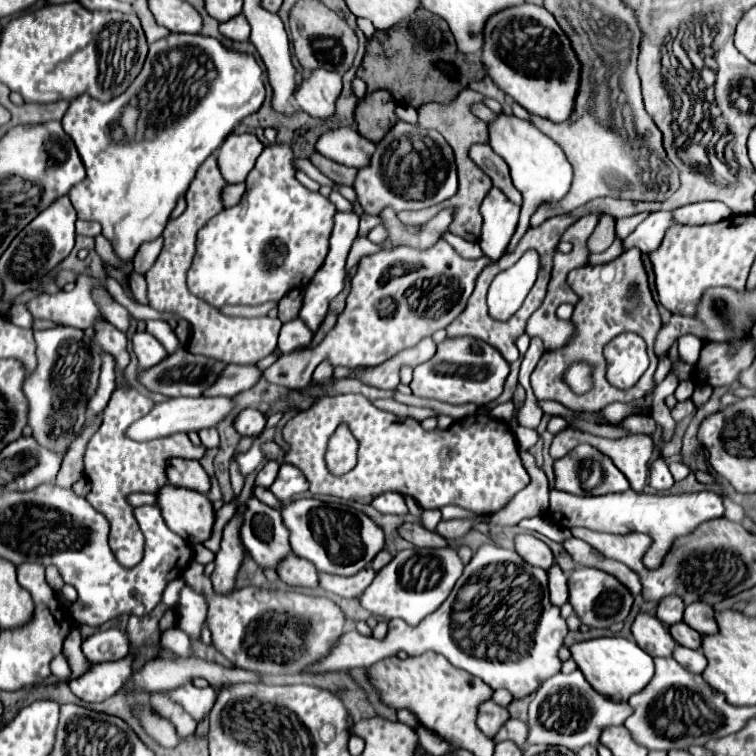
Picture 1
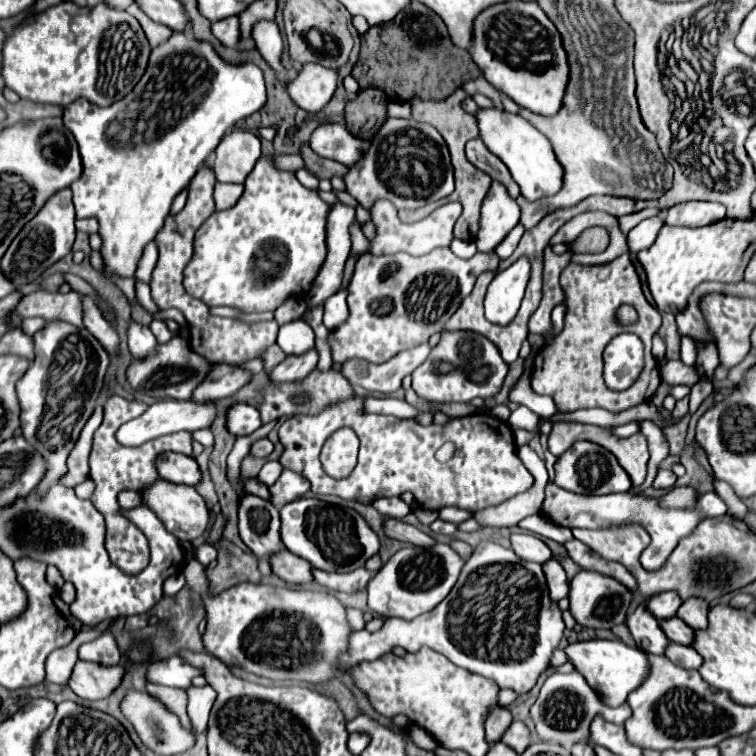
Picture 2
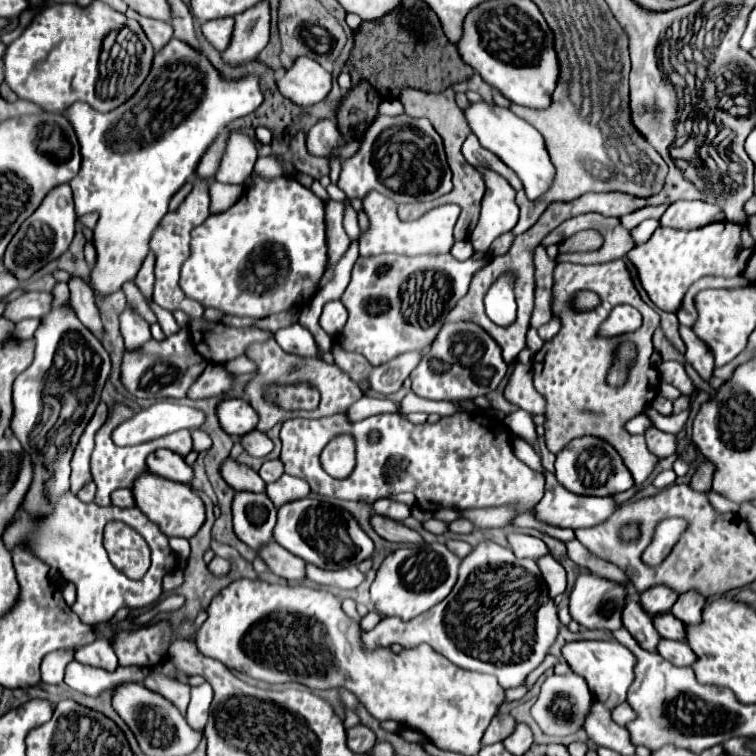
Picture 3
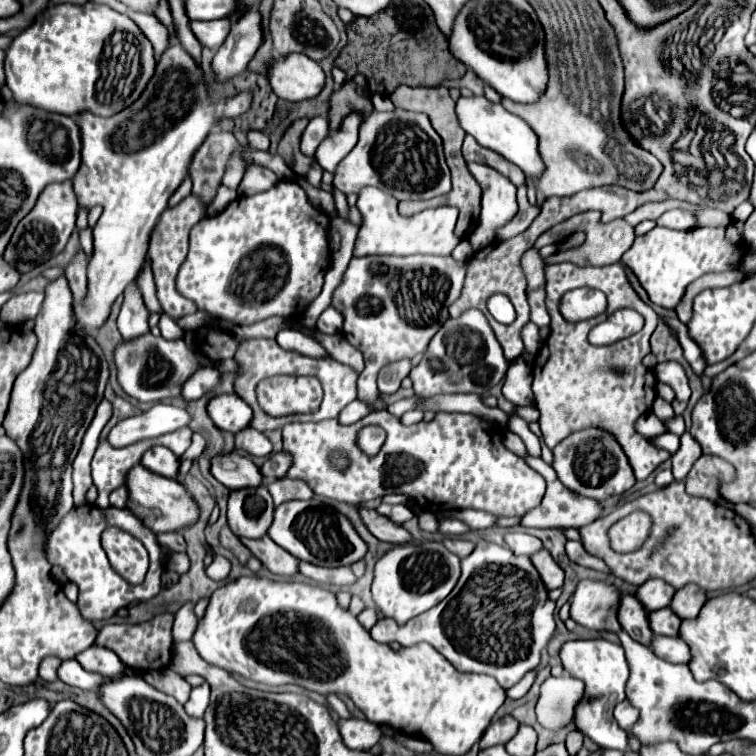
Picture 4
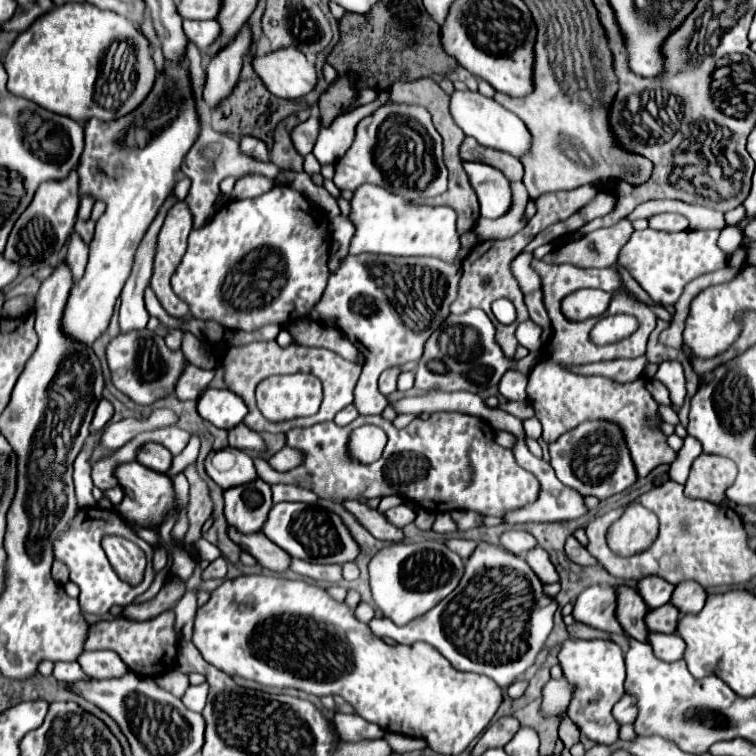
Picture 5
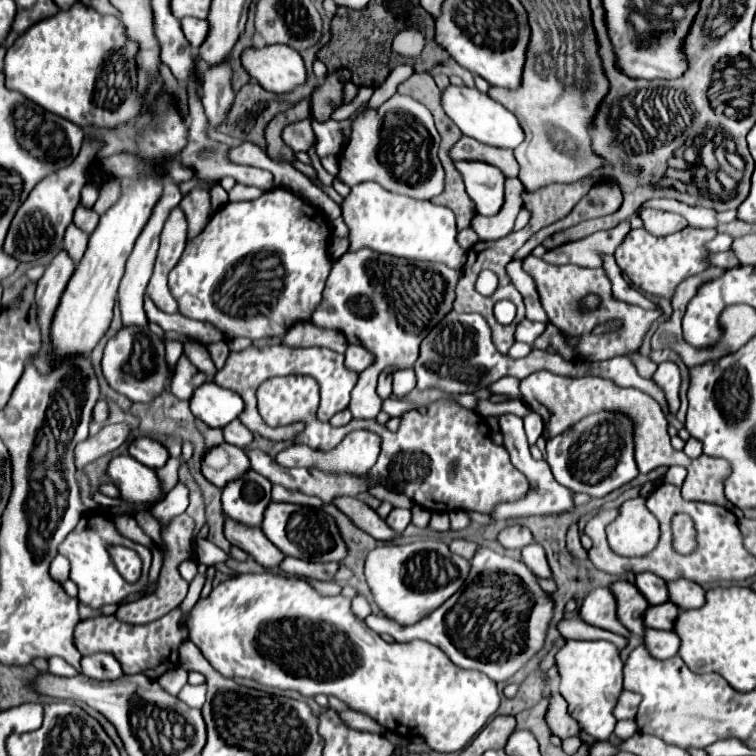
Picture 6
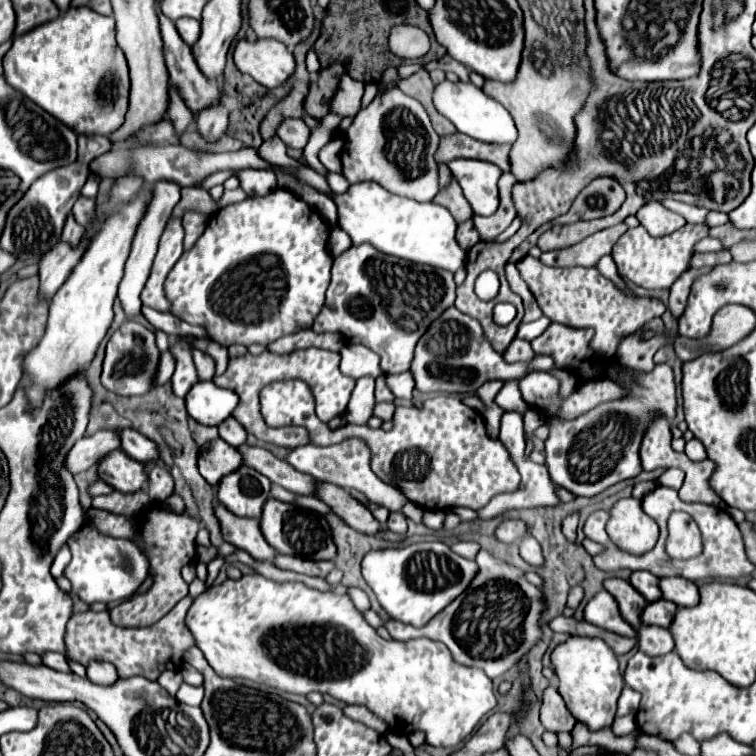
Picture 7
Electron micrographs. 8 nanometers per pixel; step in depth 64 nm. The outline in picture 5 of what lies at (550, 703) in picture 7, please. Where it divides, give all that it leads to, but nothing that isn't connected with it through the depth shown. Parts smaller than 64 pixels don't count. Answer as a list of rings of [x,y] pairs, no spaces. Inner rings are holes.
[[[562,716],[562,726],[560,726],[560,738],[564,742],[564,746],[570,750],[574,744],[580,742],[580,730],[578,726],[568,718],[568,716]]]

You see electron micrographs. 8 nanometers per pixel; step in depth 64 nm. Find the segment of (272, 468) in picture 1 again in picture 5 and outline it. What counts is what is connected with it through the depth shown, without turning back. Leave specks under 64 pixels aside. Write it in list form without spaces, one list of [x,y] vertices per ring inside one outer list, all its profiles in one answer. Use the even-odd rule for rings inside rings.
[[[284,446],[280,452],[276,452],[274,456],[268,458],[268,464],[276,472],[288,472],[288,470],[296,468],[300,462],[302,462],[302,454],[296,448],[288,448],[288,446]]]

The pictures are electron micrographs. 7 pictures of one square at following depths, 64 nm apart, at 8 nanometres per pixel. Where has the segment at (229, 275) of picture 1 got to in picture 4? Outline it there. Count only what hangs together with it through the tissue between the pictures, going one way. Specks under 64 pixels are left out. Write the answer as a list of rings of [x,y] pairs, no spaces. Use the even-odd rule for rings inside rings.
[[[280,180],[274,184],[274,188],[266,190],[266,192],[258,192],[252,196],[240,196],[234,202],[228,204],[228,208],[216,216],[206,216],[202,222],[198,222],[192,232],[190,232],[190,252],[184,260],[184,264],[180,266],[178,278],[176,278],[176,288],[182,296],[194,300],[198,304],[198,310],[206,310],[216,318],[224,318],[224,320],[232,320],[240,326],[244,324],[254,324],[258,320],[266,320],[270,316],[288,316],[288,318],[296,318],[304,312],[304,308],[320,294],[322,284],[324,284],[324,274],[328,270],[330,264],[330,250],[328,250],[328,226],[330,226],[330,218],[324,216],[322,212],[316,210],[316,206],[310,202],[308,194],[304,192],[304,188],[296,182],[296,180]]]

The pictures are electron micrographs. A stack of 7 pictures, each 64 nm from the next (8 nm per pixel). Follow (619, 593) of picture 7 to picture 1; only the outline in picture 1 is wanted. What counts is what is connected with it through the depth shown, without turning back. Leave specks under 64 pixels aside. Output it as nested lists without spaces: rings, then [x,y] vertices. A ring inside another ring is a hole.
[[[650,614],[636,616],[632,624],[632,634],[638,646],[652,658],[658,658],[658,656],[668,658],[678,646],[678,642],[670,636],[670,630],[656,616],[650,616]]]

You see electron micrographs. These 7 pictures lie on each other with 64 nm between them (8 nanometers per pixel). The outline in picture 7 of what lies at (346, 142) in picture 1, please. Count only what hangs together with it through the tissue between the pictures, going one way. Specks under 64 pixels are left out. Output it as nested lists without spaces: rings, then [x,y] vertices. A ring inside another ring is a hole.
[[[288,118],[280,124],[278,128],[278,138],[288,146],[288,148],[304,148],[310,138],[310,128],[306,126],[304,120]]]

